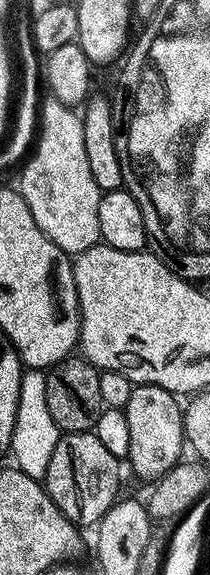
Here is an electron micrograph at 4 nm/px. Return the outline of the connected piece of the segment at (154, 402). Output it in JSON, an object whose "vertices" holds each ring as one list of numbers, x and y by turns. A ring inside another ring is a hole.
{"vertices":[[140,384,132,387,126,406,127,425,129,426,129,450,126,459,131,460,131,468,143,480,159,480,168,470,180,463,185,439,183,433,183,413,181,404,175,400,176,393,161,386]]}

